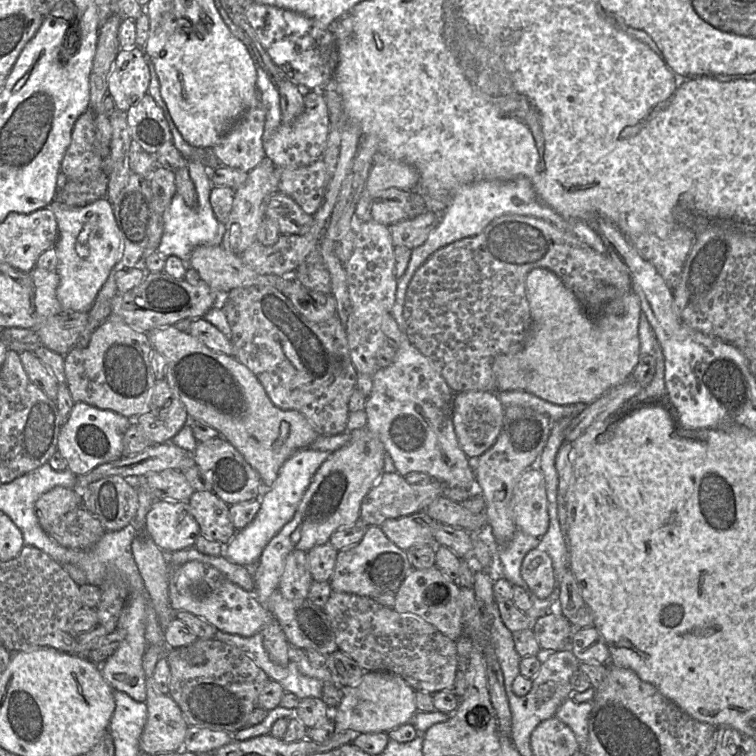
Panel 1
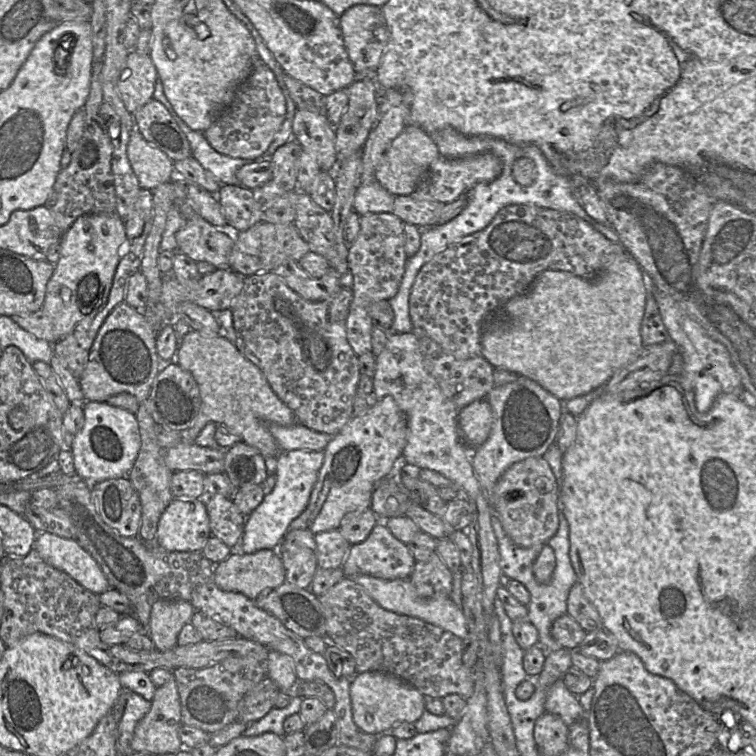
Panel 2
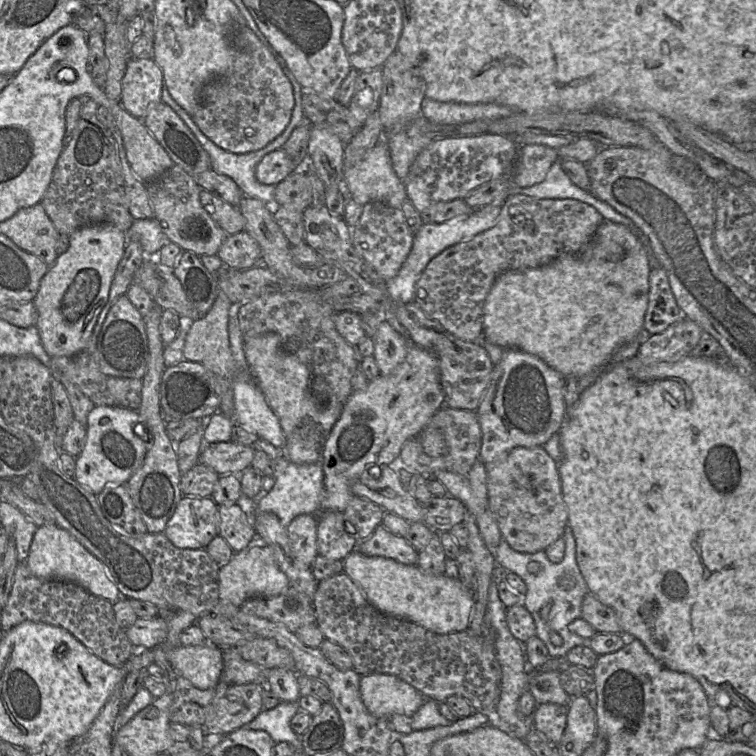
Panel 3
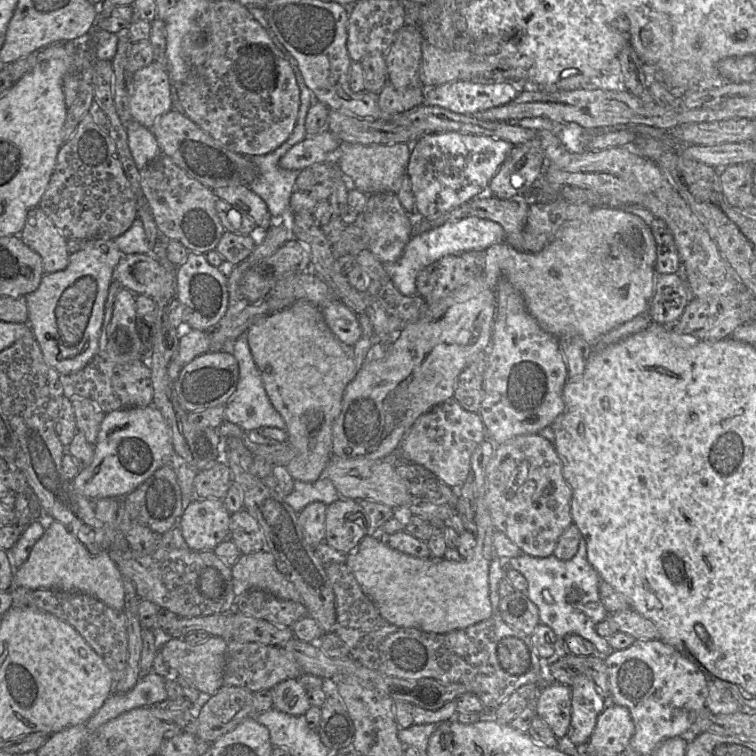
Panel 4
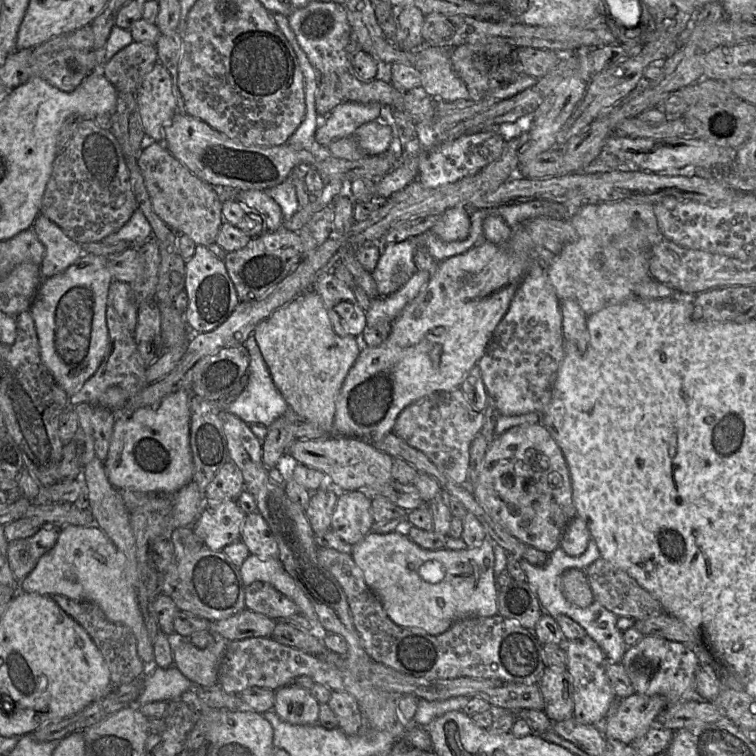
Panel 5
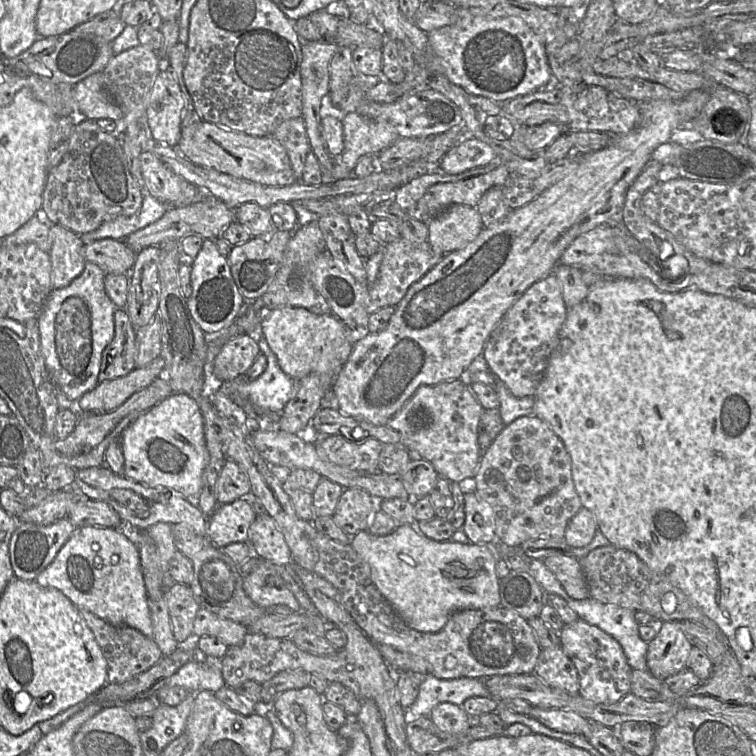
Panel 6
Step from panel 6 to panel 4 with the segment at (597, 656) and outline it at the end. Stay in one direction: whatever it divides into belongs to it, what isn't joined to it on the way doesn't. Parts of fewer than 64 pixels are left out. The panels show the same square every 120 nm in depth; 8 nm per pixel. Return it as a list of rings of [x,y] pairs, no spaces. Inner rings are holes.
[[[576,674],[571,686],[571,722],[566,738],[576,747],[583,747],[605,708],[606,701],[595,683]]]

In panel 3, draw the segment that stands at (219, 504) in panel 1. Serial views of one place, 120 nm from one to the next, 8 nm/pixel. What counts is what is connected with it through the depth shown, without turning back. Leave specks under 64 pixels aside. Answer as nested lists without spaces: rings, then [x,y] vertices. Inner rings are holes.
[[[237,504],[219,505],[219,536],[225,539],[234,552],[249,546],[256,537],[253,520]]]

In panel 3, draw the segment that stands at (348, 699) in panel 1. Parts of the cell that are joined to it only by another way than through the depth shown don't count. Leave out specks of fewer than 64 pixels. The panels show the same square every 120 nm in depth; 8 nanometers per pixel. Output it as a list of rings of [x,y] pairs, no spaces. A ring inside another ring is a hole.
[[[374,673],[361,677],[360,693],[367,710],[377,718],[390,718],[394,714],[413,717],[416,711],[424,704],[426,698],[415,687],[390,674]]]

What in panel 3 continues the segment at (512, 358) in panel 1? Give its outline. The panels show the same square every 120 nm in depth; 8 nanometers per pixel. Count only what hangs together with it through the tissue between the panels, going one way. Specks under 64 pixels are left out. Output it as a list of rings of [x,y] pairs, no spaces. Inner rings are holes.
[[[603,219],[590,242],[579,253],[562,254],[551,262],[536,268],[501,273],[493,283],[484,302],[481,339],[503,349],[515,348],[533,354],[564,377],[584,377],[589,374],[601,373],[611,365],[613,355],[621,347],[636,339],[644,329],[644,318],[649,299],[649,273],[649,253],[638,233],[623,224]]]

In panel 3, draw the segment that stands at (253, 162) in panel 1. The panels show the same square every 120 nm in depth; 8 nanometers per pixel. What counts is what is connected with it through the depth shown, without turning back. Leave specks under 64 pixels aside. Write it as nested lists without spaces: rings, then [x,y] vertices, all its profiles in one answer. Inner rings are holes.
[[[247,25],[238,28],[231,41],[234,48],[231,70],[203,86],[199,108],[191,118],[218,147],[231,153],[244,154],[264,148],[285,130],[295,104],[294,91],[272,52]]]

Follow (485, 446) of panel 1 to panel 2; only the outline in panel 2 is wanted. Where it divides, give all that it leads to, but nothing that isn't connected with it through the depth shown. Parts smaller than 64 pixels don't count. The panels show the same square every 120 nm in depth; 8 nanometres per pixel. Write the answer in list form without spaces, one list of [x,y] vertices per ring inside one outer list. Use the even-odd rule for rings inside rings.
[[[486,399],[476,400],[459,410],[458,429],[465,446],[475,450],[489,437],[493,427],[493,415]]]

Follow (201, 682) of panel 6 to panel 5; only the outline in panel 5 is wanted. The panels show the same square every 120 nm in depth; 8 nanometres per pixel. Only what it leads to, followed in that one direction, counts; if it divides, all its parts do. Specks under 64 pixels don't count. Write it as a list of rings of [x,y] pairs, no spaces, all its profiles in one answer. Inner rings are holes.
[[[150,663],[145,667],[143,678],[144,690],[133,706],[157,701],[180,700],[181,695],[194,685],[174,665],[160,668],[155,663]]]

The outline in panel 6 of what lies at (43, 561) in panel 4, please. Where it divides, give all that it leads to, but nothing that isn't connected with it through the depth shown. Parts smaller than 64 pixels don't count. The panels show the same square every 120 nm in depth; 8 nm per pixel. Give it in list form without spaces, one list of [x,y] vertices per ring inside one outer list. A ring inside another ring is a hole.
[[[76,527],[53,562],[35,581],[42,587],[58,589],[78,609],[86,609],[113,626],[129,626],[153,638],[139,551],[121,529]]]

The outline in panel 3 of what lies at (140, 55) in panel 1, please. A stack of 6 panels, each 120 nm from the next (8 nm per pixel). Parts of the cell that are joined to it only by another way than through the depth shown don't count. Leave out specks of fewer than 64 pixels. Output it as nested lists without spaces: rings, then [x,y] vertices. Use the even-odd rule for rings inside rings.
[[[131,57],[122,79],[120,102],[123,108],[142,120],[153,105],[162,102],[163,84],[162,70],[153,58]]]

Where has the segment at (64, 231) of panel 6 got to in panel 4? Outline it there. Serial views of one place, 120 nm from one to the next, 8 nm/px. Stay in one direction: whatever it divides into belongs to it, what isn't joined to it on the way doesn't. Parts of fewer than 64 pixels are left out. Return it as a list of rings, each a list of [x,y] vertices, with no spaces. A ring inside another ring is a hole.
[[[39,206],[27,213],[19,237],[41,256],[44,274],[61,271],[67,267],[70,255],[67,239]]]

